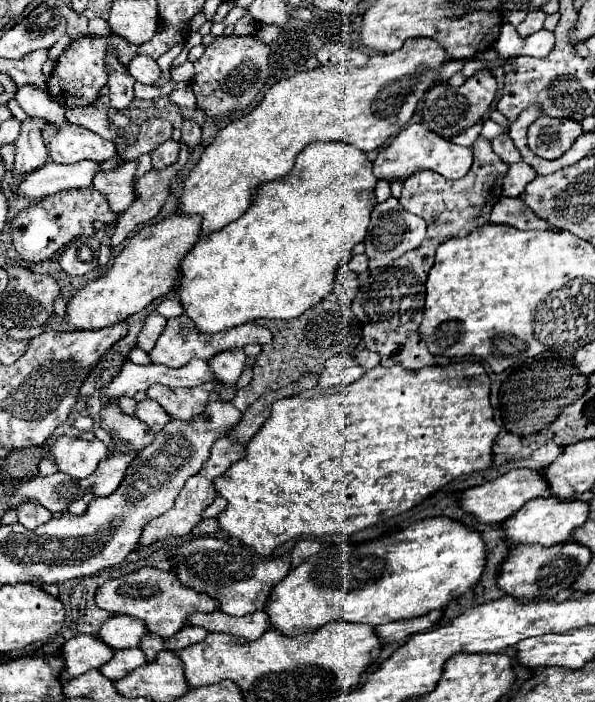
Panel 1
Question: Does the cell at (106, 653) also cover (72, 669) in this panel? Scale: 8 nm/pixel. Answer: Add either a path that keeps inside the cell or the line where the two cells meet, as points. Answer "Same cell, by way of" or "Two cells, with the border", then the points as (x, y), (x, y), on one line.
Same cell, by way of (79, 655)

